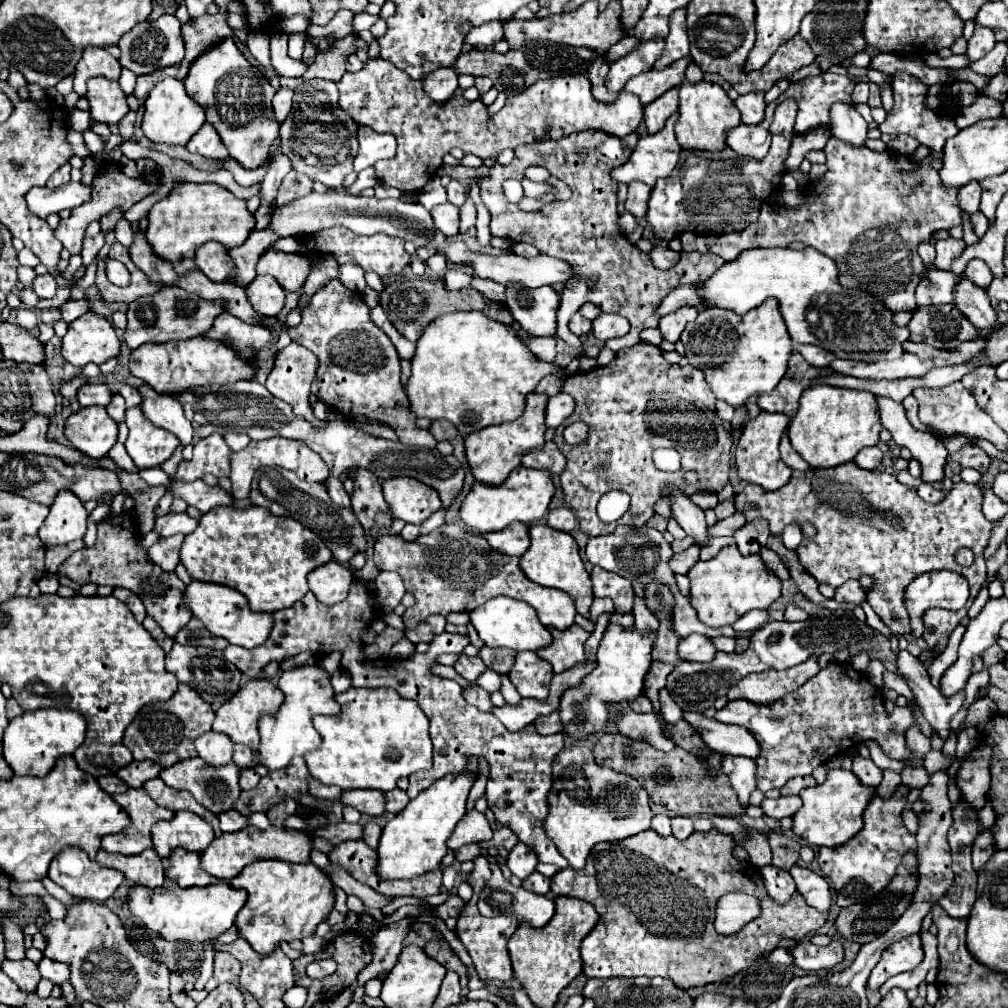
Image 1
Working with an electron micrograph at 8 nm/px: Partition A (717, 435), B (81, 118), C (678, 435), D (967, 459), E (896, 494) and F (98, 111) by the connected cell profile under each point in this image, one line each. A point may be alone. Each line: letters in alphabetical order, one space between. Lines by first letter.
A C
B
D
E
F

